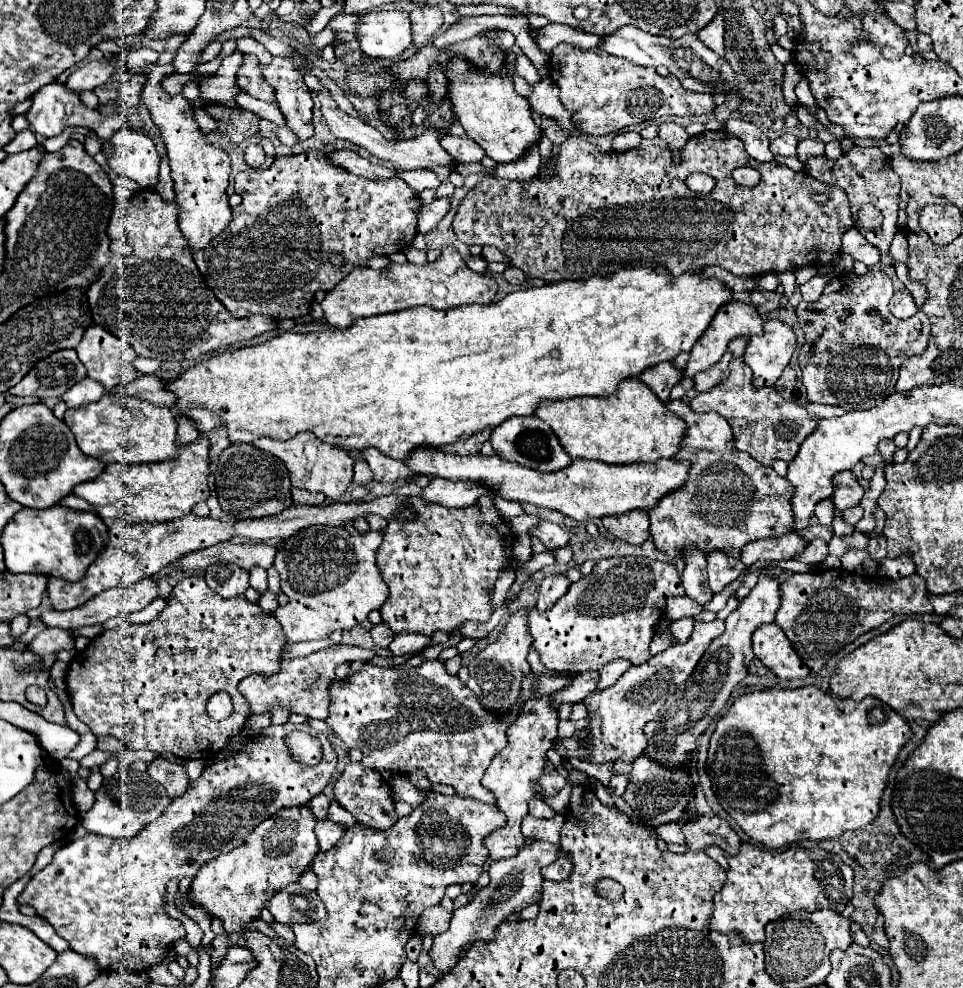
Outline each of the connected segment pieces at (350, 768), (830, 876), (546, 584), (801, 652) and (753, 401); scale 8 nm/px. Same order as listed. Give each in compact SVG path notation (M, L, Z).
M350 762L346 766L342 776L334 784L334 794L336 794L336 800L356 818L358 824L364 824L364 826L370 826L376 830L388 830L398 820L396 810L394 810L394 802L390 798L388 782L380 776L380 772L368 770L360 762Z
M740 844L740 852L736 856L728 856L728 872L726 872L726 882L724 886L714 894L714 912L710 918L710 928L722 934L728 932L740 932L746 942L764 942L764 926L784 914L790 914L794 910L820 910L820 908L830 908L836 912L842 912L844 906L852 898L852 884L854 884L854 874L852 868L842 862L838 854L830 854L824 850L814 848L814 854L808 852L770 852L762 850L754 844Z
M550 574L542 580L540 584L540 596L538 596L538 610L548 610L552 608L552 604L562 598L566 594L566 590L570 588L570 580L564 574Z
M812 570L804 574L790 574L782 582L780 592L782 604L774 622L780 624L794 650L812 672L820 672L822 666L846 644L896 614L934 612L926 596L926 584L918 574L888 580L884 576L860 576L846 570Z
M732 358L730 376L724 382L720 382L716 388L710 388L708 392L692 398L690 406L698 406L698 412L712 410L724 416L734 430L736 448L748 452L756 462L764 466L772 466L772 462L778 458L790 462L796 456L804 438L810 436L818 424L808 416L806 408L784 400L774 386L754 388L752 370L748 368L748 364L742 362L742 358Z

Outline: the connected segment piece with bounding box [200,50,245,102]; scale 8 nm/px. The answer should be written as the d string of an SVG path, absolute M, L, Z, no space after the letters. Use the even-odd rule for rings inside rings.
M239 50L235 54L226 56L222 65L230 65L214 74L214 76L204 76L200 80L200 98L206 102L232 102L234 96L240 92L240 86L237 84L236 79L236 61L243 61L245 54ZM233 66L233 67L232 67ZM228 68L232 68L231 70Z

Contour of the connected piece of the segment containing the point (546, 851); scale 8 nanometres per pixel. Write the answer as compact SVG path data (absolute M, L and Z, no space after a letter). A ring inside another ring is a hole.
M536 840L530 846L522 846L520 852L514 858L508 860L500 860L500 862L492 862L490 864L490 884L486 888L482 888L472 902L468 902L462 908L456 908L452 912L452 920L450 920L450 928L434 938L430 956L434 960L434 966L440 968L442 972L448 972L456 966L458 962L458 952L462 944L468 942L478 942L478 940L492 940L494 938L494 930L496 926L510 914L510 912L520 912L524 906L528 904L536 904L542 898L542 874L540 868L544 864L552 864L556 860L556 848L558 844L550 844L550 842L540 842Z

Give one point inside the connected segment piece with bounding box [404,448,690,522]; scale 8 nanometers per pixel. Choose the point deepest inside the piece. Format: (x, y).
(587, 489)

